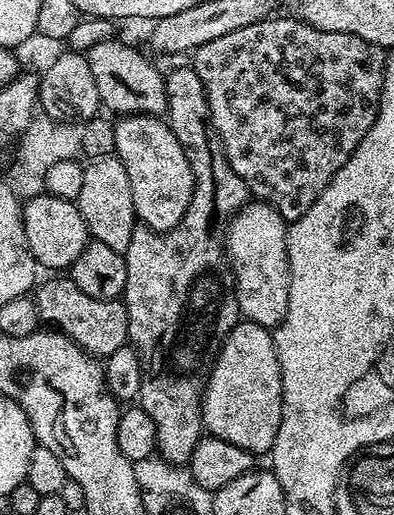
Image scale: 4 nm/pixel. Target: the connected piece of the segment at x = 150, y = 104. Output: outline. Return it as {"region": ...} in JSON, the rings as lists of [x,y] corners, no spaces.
{"region":[[[118,39],[98,42],[86,53],[90,70],[94,73],[94,86],[98,86],[101,105],[105,109],[109,108],[109,113],[116,112],[120,116],[163,117],[168,111],[165,73],[159,67],[156,69],[138,49]]]}

